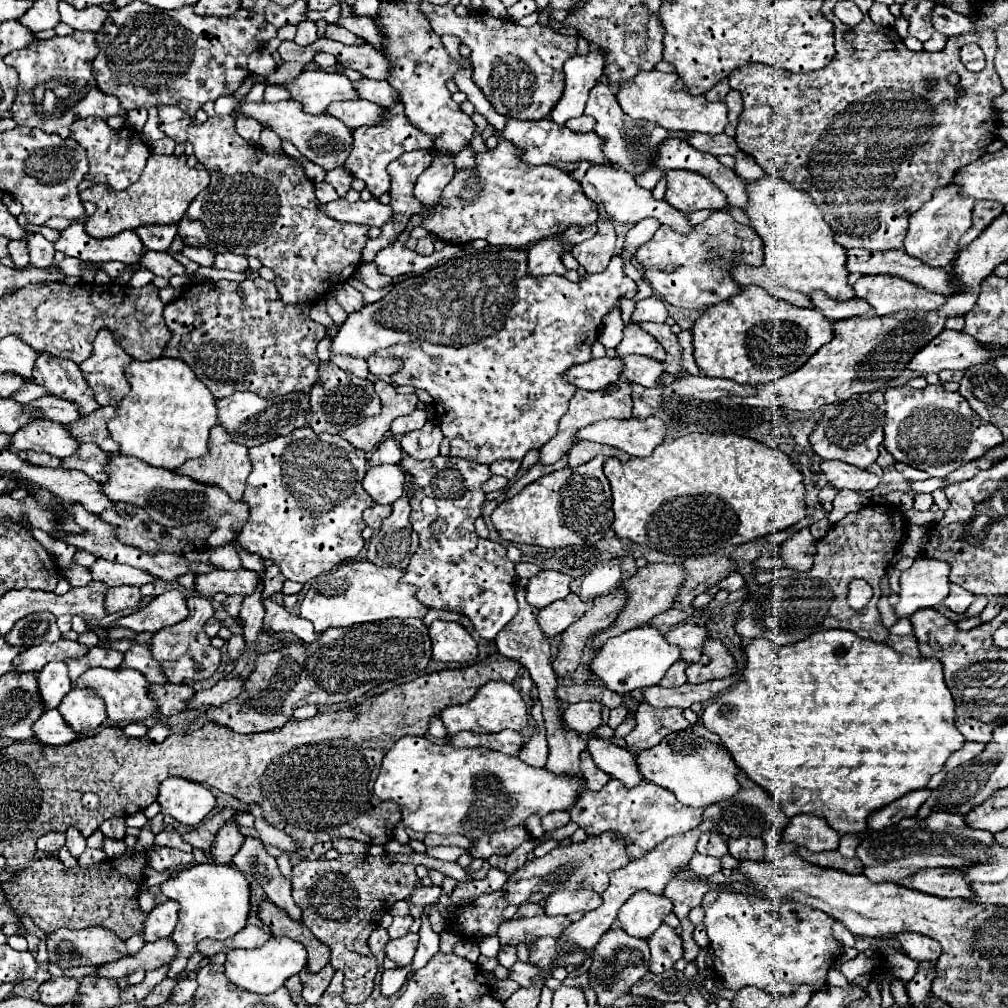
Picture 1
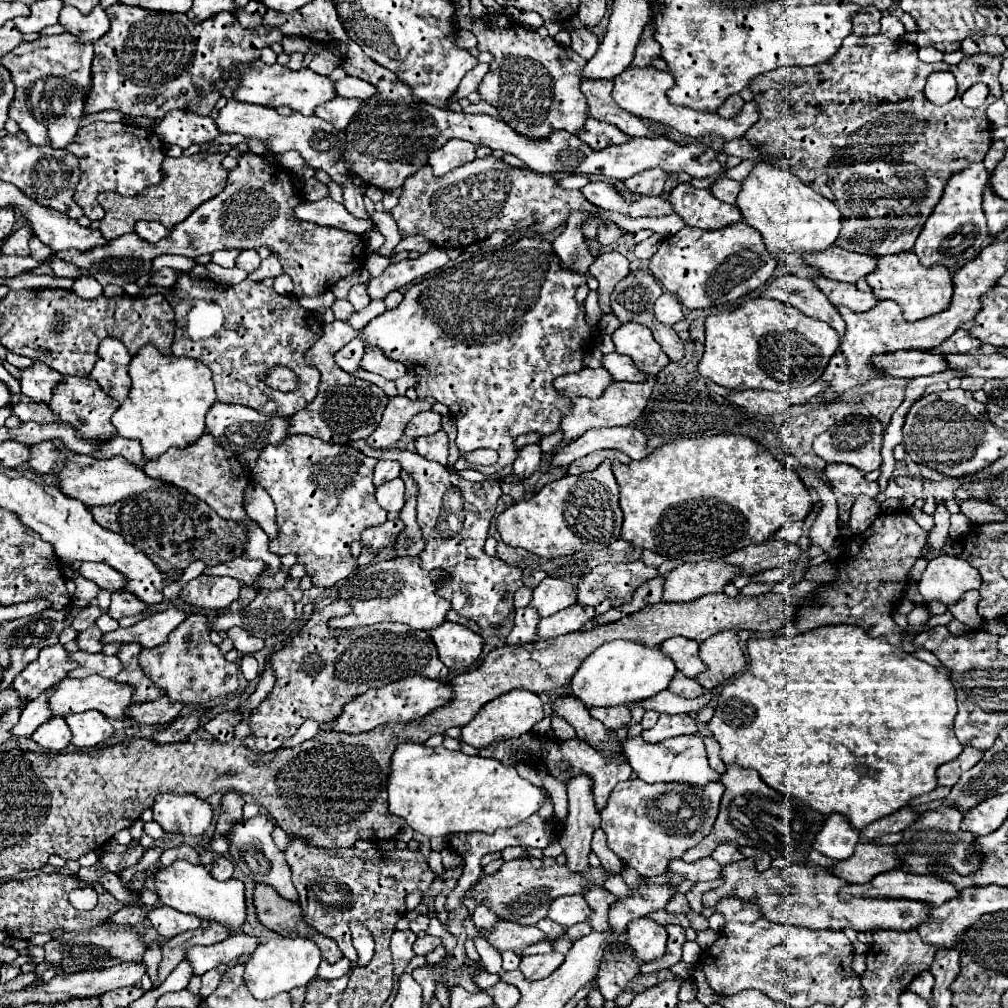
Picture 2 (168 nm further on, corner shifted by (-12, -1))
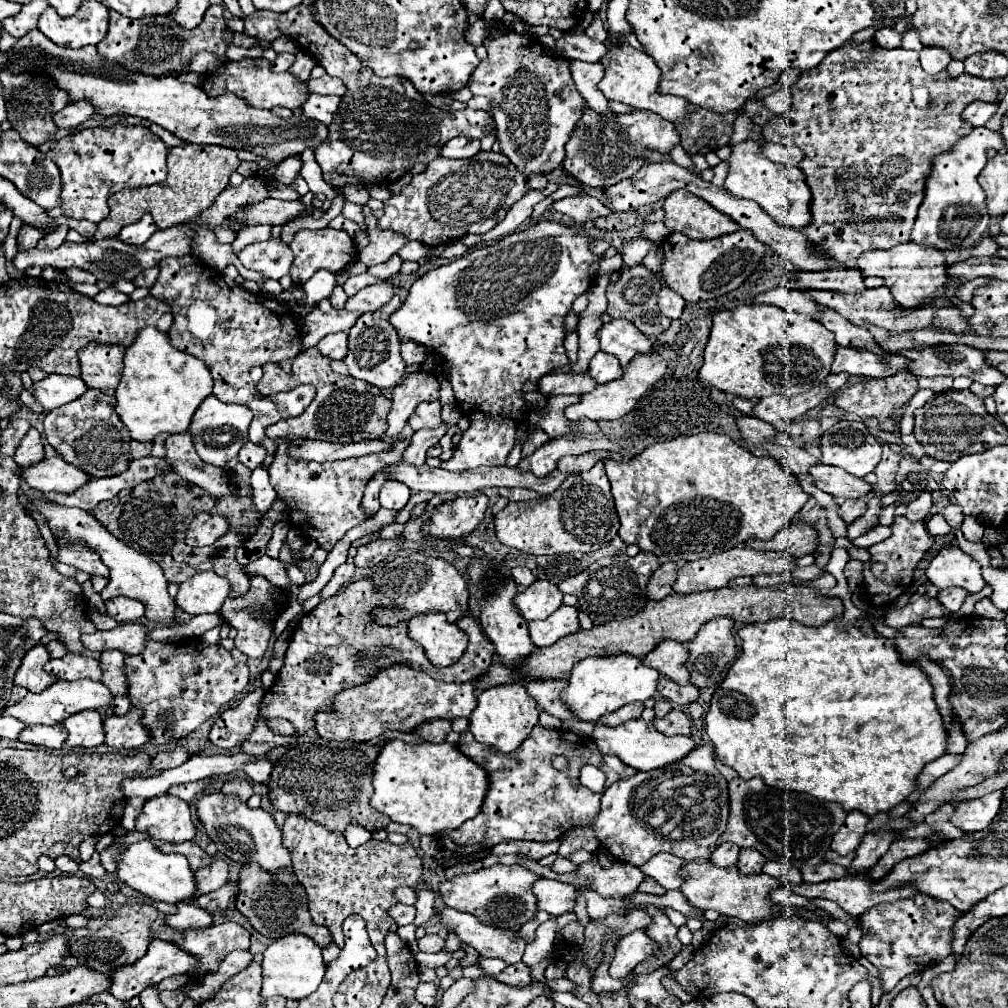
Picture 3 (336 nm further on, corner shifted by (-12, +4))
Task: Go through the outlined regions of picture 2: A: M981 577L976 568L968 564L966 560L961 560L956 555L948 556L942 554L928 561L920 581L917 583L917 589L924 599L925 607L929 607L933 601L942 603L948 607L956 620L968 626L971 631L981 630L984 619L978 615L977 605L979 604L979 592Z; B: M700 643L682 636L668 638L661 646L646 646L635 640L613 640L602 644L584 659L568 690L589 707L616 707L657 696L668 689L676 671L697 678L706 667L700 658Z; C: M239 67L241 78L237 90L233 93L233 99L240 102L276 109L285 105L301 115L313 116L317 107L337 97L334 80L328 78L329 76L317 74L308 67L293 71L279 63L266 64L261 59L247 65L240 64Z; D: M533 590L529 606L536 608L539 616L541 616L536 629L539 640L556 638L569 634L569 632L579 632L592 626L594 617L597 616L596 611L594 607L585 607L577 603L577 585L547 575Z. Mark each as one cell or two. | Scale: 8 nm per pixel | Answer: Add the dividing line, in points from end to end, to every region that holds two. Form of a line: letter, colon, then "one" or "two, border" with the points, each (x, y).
A: two, border (977, 589), (966, 591), (948, 607)
B: two, border (661, 646), (660, 648), (670, 658), (677, 670)
C: one
D: two, border (576, 603), (572, 603), (550, 616), (541, 617)

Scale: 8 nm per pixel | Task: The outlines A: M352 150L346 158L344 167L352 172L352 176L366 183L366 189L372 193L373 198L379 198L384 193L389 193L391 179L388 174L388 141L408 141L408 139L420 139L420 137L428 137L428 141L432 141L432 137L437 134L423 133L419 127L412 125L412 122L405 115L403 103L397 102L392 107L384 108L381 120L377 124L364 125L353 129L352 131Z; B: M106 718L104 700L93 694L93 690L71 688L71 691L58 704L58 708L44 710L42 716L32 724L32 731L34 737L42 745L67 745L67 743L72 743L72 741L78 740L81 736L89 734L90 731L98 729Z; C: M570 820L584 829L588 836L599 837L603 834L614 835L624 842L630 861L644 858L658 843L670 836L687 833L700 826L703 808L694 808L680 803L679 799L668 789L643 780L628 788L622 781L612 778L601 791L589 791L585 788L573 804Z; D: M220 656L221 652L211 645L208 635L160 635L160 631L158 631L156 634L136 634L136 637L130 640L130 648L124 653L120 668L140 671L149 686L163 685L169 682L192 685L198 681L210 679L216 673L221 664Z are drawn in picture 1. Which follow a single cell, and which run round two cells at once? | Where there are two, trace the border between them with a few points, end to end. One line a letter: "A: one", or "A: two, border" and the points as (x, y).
A: one
B: two, border (57, 708), (63, 720), (81, 735)
C: one
D: two, border (153, 634), (149, 639), (148, 652), (169, 681)

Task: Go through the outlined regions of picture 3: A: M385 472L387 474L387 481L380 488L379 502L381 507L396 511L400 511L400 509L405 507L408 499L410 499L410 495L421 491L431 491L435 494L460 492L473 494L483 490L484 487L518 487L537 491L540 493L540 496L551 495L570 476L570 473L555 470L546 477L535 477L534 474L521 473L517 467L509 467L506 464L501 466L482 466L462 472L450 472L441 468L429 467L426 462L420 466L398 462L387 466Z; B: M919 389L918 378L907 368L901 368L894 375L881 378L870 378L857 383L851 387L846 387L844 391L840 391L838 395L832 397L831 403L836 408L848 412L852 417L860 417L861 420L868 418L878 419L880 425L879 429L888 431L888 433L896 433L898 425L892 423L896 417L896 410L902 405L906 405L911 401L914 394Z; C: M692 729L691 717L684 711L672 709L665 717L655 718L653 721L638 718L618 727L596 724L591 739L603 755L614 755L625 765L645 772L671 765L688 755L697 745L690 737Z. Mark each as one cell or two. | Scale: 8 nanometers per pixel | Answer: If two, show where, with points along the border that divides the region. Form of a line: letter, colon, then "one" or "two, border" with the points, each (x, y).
A: two, border (387, 480), (403, 482), (413, 492)
B: one
C: two, border (653, 721), (653, 725), (664, 734), (685, 734), (689, 736)

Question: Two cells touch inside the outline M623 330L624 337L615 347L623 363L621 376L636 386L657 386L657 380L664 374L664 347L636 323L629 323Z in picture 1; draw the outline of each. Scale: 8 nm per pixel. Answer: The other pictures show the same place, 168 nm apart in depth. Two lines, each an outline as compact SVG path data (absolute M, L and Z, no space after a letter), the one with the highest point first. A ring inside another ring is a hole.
M632 322L624 326L623 330L624 337L615 347L617 357L643 355L657 362L664 362L666 357L664 347L644 329Z
M625 355L621 357L621 376L629 383L644 388L657 386L657 380L664 374L662 362L643 355Z

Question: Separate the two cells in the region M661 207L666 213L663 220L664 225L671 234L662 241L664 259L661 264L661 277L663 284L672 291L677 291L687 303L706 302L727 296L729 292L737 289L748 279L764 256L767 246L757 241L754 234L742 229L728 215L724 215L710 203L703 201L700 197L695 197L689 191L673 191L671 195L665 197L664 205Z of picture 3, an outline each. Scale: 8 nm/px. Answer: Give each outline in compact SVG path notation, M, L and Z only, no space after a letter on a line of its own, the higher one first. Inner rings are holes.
M673 191L665 197L661 207L666 213L664 225L670 234L679 233L689 239L707 241L734 233L741 228L728 215L724 215L689 191Z
M742 228L734 233L698 241L679 233L671 233L662 241L664 253L661 264L663 284L677 291L687 303L698 303L727 296L741 286L764 256L767 246L757 241L748 230Z

